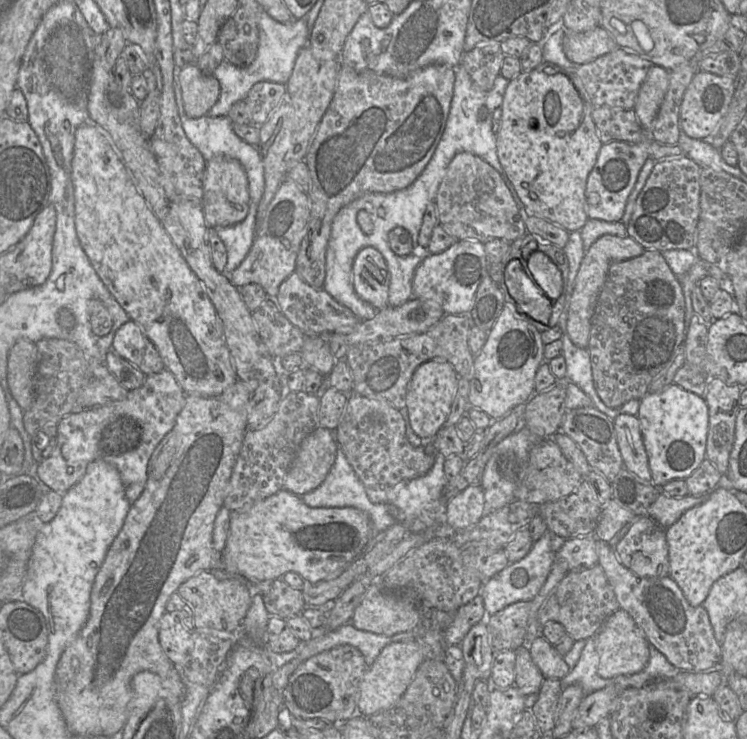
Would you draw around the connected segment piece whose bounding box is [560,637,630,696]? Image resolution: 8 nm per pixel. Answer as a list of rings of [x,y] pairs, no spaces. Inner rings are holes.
[[[588,638],[578,663],[560,680],[563,690],[570,685],[578,684],[582,687],[586,696],[607,686],[615,686],[618,688],[630,687],[628,679],[630,675],[618,675],[604,679],[597,673],[598,666],[599,654],[596,650],[596,638]]]

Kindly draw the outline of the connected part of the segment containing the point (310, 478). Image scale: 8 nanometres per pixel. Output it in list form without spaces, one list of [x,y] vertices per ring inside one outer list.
[[[317,426],[301,442],[283,488],[300,497],[316,489],[328,475],[336,454],[336,432]]]

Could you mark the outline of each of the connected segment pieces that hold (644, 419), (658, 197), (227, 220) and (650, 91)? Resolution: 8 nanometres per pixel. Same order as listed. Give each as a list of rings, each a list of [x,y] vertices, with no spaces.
[[[675,383],[640,400],[638,419],[648,455],[652,483],[661,489],[674,479],[688,478],[706,458],[709,410],[705,399]]]
[[[678,159],[656,163],[639,193],[627,234],[646,250],[689,250],[696,246],[696,228],[700,215],[699,167],[692,159]]]
[[[215,157],[207,161],[203,176],[202,208],[205,222],[211,228],[232,226],[243,221],[249,210],[249,188],[246,172],[235,159]]]
[[[651,65],[640,87],[634,112],[645,132],[651,131],[658,110],[667,93],[669,72],[660,66]]]

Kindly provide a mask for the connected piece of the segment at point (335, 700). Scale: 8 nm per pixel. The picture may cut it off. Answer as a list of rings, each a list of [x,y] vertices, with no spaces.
[[[340,645],[314,655],[289,677],[283,706],[300,719],[320,718],[330,723],[347,721],[357,712],[359,686],[367,668],[362,653],[351,645]]]

